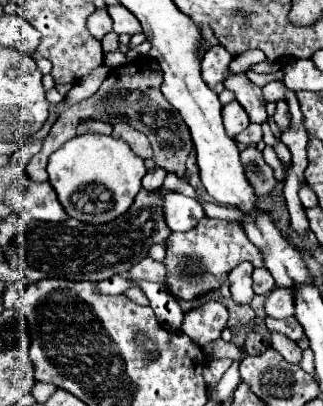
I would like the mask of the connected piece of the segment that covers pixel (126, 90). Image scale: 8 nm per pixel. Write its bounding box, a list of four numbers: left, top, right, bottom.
[26,57,194,181]

